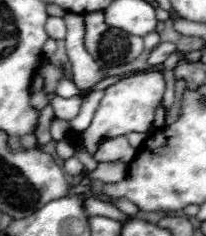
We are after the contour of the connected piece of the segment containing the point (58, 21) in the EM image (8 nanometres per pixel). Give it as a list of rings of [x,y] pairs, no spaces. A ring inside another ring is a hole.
[[[48,18],[46,22],[46,34],[54,40],[64,40],[66,36],[66,24],[62,18]]]

